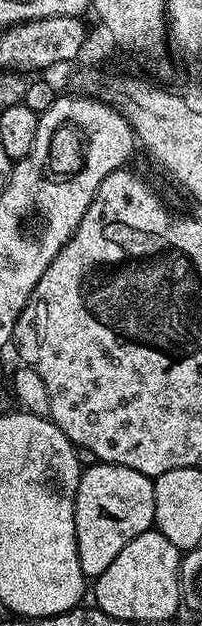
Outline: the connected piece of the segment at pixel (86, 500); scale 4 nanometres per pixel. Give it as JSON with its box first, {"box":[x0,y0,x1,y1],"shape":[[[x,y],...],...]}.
{"box":[75,463,155,579],"shape":[[[96,463],[88,465],[79,474],[77,495],[75,496],[75,534],[77,535],[77,551],[81,559],[83,576],[94,579],[117,559],[121,547],[129,543],[129,539],[137,539],[155,524],[155,482],[152,478],[141,475],[141,471],[133,471],[120,465]]]}

